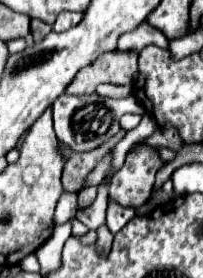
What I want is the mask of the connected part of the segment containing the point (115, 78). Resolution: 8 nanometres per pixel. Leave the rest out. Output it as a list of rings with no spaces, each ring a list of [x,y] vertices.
[[[112,51],[100,55],[96,63],[84,67],[78,77],[72,81],[72,87],[66,89],[68,95],[88,95],[100,83],[114,85],[132,85],[138,71],[138,51]]]

